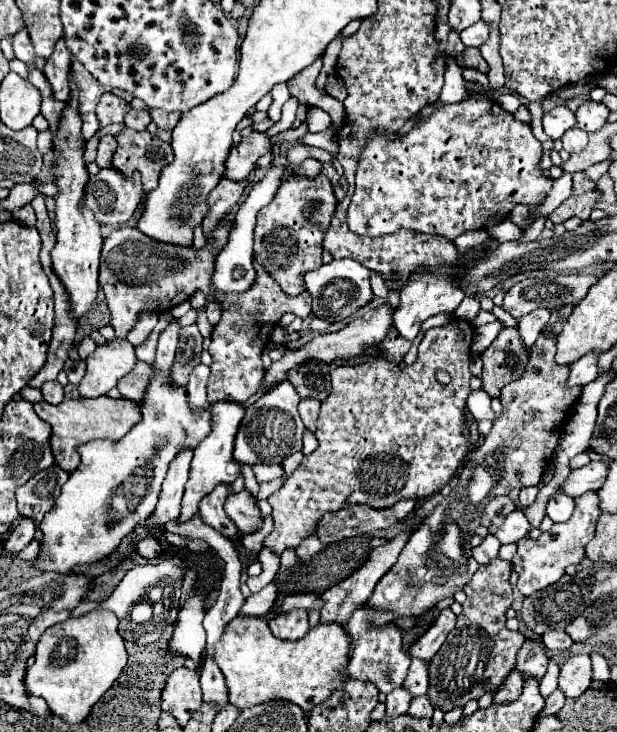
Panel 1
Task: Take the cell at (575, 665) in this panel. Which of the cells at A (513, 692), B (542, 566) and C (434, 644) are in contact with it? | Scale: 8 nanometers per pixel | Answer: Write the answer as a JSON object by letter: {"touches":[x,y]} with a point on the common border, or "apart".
{"A":"apart","B":"apart","C":"apart"}

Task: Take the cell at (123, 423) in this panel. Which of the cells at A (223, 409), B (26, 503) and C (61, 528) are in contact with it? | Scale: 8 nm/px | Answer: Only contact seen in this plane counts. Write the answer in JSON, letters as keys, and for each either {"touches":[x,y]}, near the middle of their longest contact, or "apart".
{"A":"apart","B":{"touches":[61,468]},"C":{"touches":[105,439]}}

